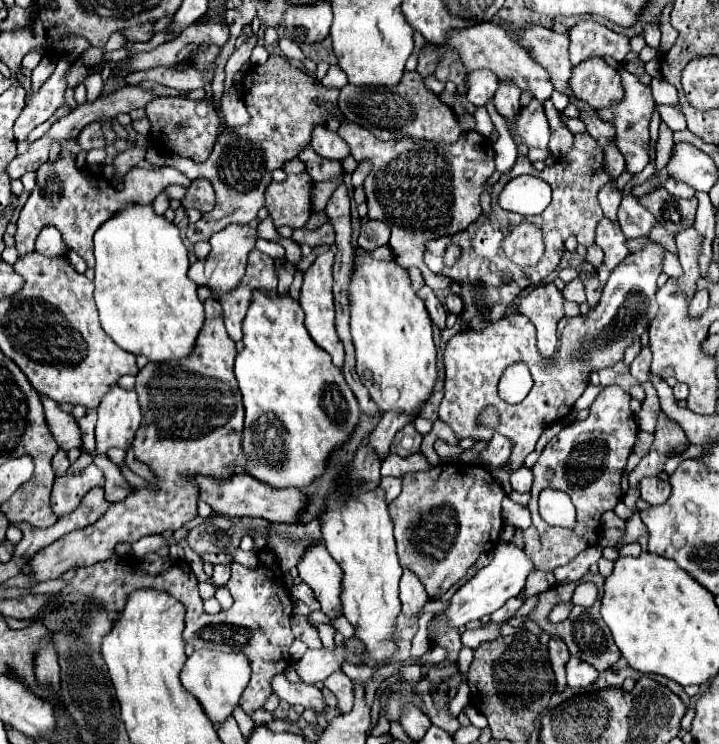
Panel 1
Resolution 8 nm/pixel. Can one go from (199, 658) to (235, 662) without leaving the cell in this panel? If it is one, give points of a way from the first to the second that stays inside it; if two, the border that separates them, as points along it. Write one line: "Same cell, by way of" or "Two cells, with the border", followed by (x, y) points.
Same cell, by way of (216, 673)

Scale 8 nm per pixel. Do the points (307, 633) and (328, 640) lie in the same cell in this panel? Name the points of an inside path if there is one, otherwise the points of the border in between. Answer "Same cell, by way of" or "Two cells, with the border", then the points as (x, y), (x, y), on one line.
Two cells, with the border (309, 621), (319, 631), (319, 636), (321, 637), (323, 646)

